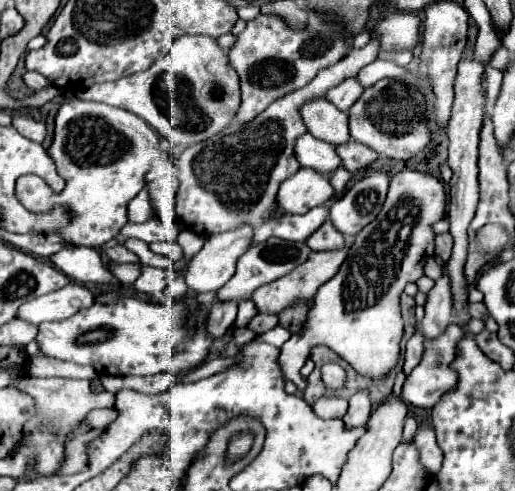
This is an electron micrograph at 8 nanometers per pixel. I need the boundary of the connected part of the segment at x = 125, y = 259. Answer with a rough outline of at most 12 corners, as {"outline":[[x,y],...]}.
{"outline":[[113,246],[107,256],[117,264],[139,262],[125,246]]}

